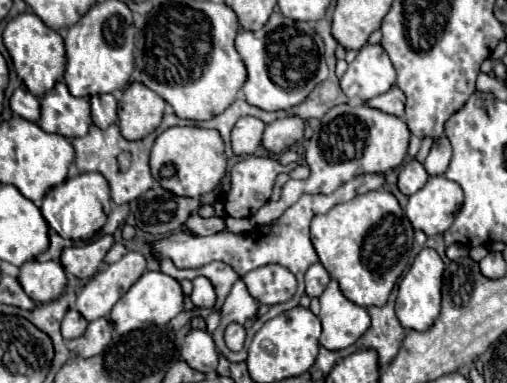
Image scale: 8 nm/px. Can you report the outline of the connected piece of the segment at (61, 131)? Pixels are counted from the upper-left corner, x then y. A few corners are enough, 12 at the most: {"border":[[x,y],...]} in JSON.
{"border":[[58,81],[40,101],[40,127],[74,139],[92,123],[90,103]]}

